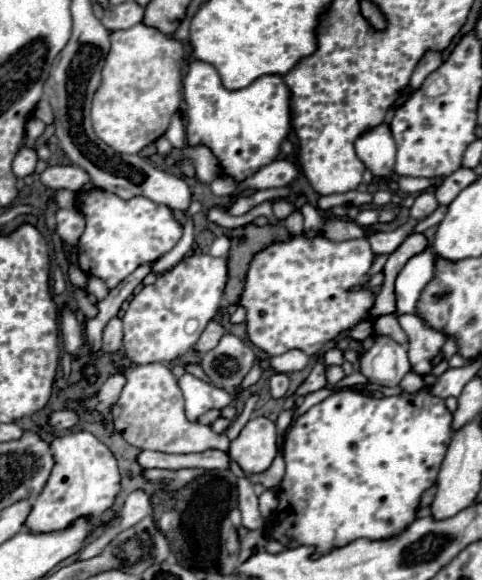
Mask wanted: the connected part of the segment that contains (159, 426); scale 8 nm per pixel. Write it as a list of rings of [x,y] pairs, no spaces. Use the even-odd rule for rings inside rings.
[[[151,363],[141,367],[129,367],[123,371],[127,385],[113,409],[113,427],[123,439],[139,449],[151,449],[161,453],[201,453],[207,449],[229,449],[225,433],[213,433],[209,427],[191,423],[185,417],[183,395],[171,369],[163,363]]]

